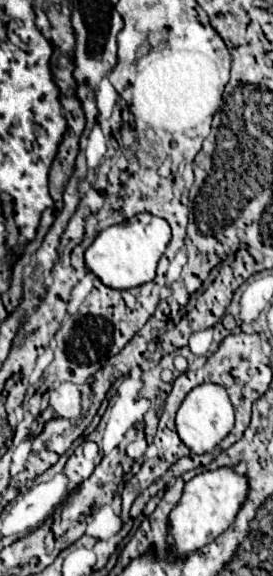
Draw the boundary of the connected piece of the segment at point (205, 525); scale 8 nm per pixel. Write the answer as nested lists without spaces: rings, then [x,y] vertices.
[[[219,467],[215,471],[203,471],[185,483],[183,497],[179,505],[169,515],[169,533],[177,555],[183,559],[189,553],[201,549],[203,545],[217,539],[235,521],[235,513],[243,507],[249,493],[249,479],[235,471],[235,467]]]

